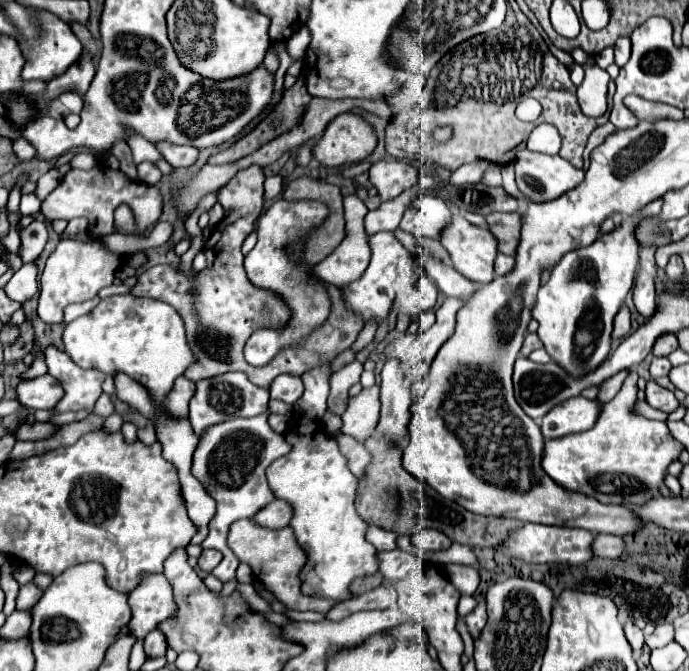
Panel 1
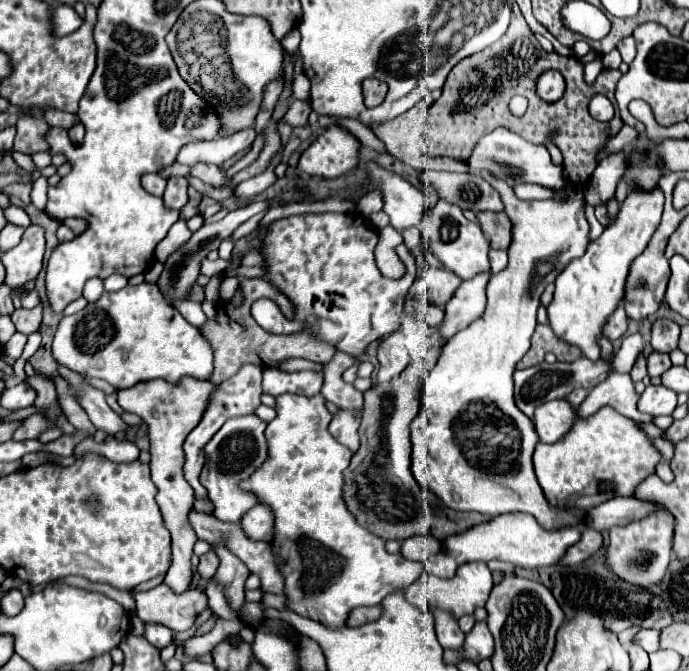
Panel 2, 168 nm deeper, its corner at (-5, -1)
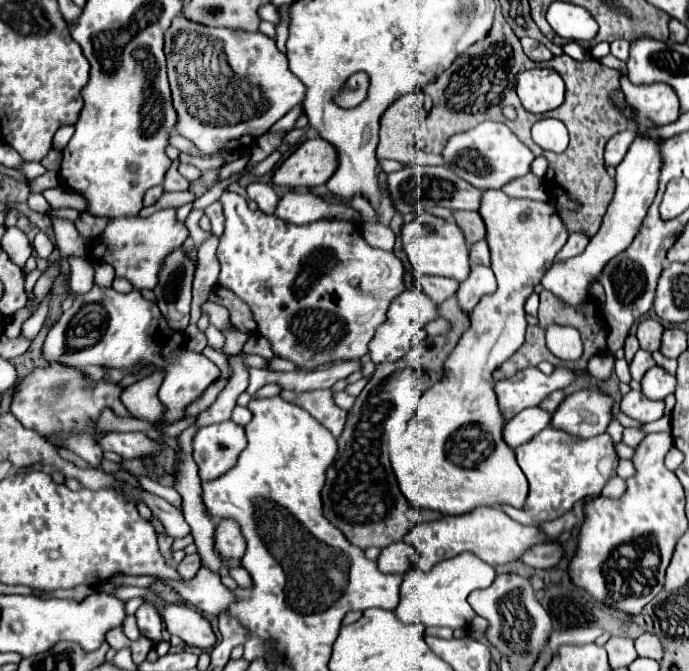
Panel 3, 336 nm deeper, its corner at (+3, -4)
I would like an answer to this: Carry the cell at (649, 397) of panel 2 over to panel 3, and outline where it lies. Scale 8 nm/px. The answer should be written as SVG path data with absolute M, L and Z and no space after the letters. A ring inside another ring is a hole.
M632 390L626 396L622 396L620 410L626 416L630 416L630 418L642 422L642 424L646 424L646 422L654 422L654 420L662 418L662 414L664 414L664 402L660 402L660 400L658 402L648 400L642 392Z

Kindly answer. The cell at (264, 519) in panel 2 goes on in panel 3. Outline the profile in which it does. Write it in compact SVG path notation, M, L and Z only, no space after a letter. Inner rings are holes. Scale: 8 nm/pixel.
M220 520L214 532L214 550L222 558L222 562L242 558L246 550L246 542L242 538L238 522L234 520Z

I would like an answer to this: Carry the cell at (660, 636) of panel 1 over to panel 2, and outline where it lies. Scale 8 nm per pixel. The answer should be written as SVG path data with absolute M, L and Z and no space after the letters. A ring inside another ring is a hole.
M642 629L634 641L638 641L648 653L654 653L660 649L660 643L658 643L658 635L660 631L658 629Z

